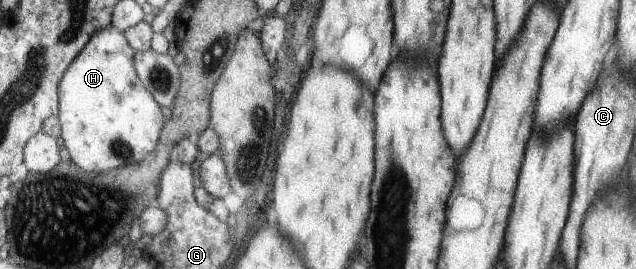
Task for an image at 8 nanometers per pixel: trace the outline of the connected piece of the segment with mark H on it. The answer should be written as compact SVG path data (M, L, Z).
M113 25L99 29L64 73L58 94L61 137L80 169L106 173L144 160L159 145L166 118L136 73L134 50L123 30Z

